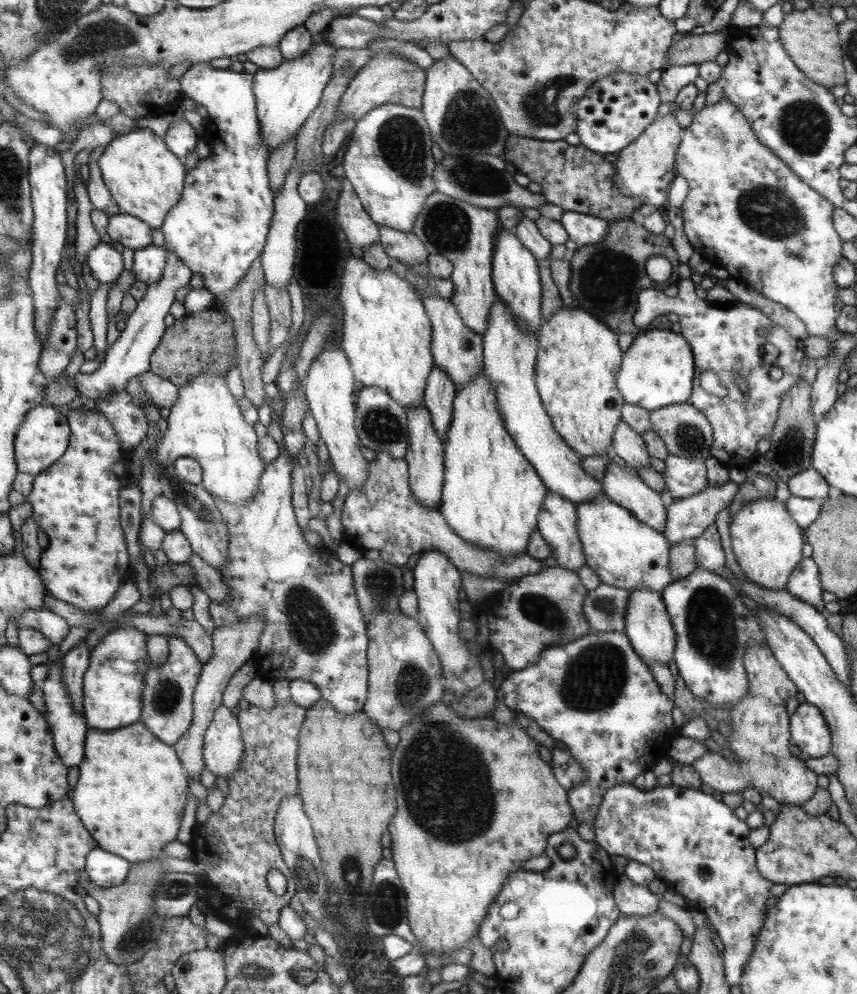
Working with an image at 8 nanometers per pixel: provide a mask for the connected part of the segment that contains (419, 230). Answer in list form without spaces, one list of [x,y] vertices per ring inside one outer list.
[[[435,190],[417,215],[412,230],[424,243],[429,255],[444,256],[452,264],[449,278],[455,290],[449,300],[456,305],[461,321],[481,336],[486,330],[488,312],[497,300],[492,281],[492,253],[499,224],[496,210],[481,208]]]

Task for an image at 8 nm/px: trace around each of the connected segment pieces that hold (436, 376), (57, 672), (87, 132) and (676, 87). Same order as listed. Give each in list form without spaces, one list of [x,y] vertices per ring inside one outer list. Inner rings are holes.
[[[434,364],[429,371],[422,402],[432,415],[432,423],[436,427],[436,435],[441,438],[441,444],[445,444],[445,435],[452,422],[452,404],[456,393],[455,385],[447,373]]]
[[[51,642],[50,650],[46,653],[48,661],[46,666],[49,668],[49,675],[44,681],[43,690],[45,692],[45,708],[47,708],[47,718],[49,726],[53,732],[53,740],[57,742],[57,752],[61,754],[61,760],[68,765],[68,768],[79,766],[85,760],[86,740],[87,740],[87,722],[85,716],[79,715],[73,707],[73,699],[67,691],[65,679],[63,676],[64,658],[59,658],[61,646],[59,643]]]
[[[93,124],[85,126],[81,129],[81,134],[77,135],[77,140],[73,143],[73,147],[69,151],[62,153],[63,166],[65,166],[65,176],[67,176],[67,188],[69,188],[69,196],[67,203],[75,201],[72,189],[74,187],[74,165],[71,162],[71,158],[75,158],[81,150],[85,148],[97,148],[97,146],[109,146],[113,138],[115,131],[104,124]]]
[[[687,64],[668,66],[661,70],[660,80],[656,83],[660,91],[661,103],[673,105],[677,93],[683,86],[693,83],[698,76],[698,66]]]

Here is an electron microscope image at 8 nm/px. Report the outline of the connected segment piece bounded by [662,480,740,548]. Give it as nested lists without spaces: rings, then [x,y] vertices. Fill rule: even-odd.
[[[727,480],[725,484],[707,486],[697,494],[669,502],[666,507],[666,524],[664,525],[664,532],[662,533],[665,541],[668,542],[669,548],[672,548],[682,541],[697,539],[699,535],[713,525],[715,515],[717,515],[721,509],[729,506],[737,492],[740,492],[739,484],[733,484],[733,482]]]

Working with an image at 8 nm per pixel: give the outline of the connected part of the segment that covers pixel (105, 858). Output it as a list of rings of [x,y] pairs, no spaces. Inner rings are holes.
[[[95,848],[87,858],[86,871],[97,886],[109,889],[125,884],[131,863],[125,857]]]

